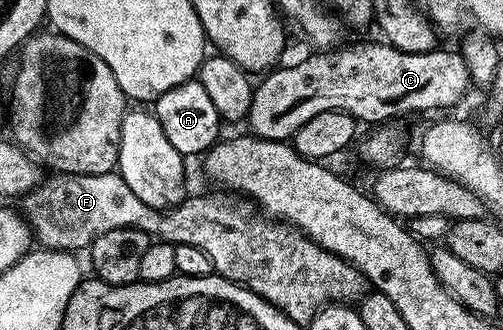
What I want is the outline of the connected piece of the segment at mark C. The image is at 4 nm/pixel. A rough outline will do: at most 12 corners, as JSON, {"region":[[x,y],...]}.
{"region":[[376,41],[312,51],[252,90],[251,136],[284,143],[322,111],[360,123],[448,109],[459,51]]}

